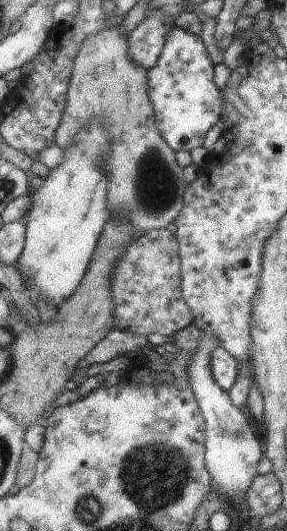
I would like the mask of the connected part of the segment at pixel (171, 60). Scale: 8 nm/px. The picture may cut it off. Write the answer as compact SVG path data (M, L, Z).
M176 27L166 38L166 46L162 50L158 66L148 71L148 94L156 112L156 123L160 135L175 152L192 153L196 148L204 146L206 134L221 122L224 99L215 82L215 66L200 36L190 34L184 28Z

